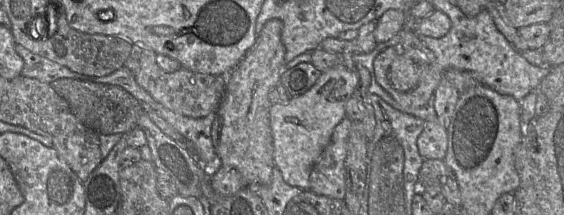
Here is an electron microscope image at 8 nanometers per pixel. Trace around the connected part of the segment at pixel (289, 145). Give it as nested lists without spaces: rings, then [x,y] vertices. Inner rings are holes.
[[[342,62],[322,72],[317,82],[304,94],[285,104],[272,104],[269,110],[273,137],[273,158],[284,181],[307,190],[313,165],[329,144],[335,126],[346,117],[345,104],[357,94],[358,78]]]

